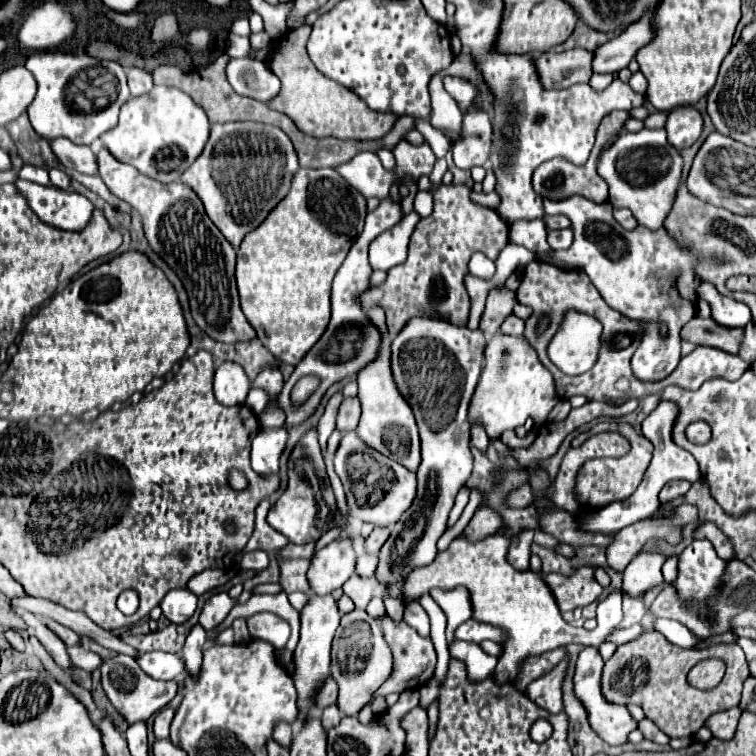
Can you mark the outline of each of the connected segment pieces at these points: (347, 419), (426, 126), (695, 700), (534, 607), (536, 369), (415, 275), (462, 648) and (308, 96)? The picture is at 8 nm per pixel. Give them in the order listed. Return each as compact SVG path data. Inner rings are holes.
M345 398L341 408L339 408L339 416L337 416L337 430L343 434L355 430L359 424L359 416L361 416L359 400L357 398Z
M415 118L415 128L427 140L437 159L444 158L449 148L457 140L455 138L449 138L441 131L434 129L427 119Z
M643 632L637 640L631 640L627 644L617 646L615 654L607 660L607 666L603 668L603 676L601 676L601 692L605 696L607 702L611 704L637 704L645 710L647 718L653 720L667 736L695 736L695 732L699 730L699 726L705 724L705 720L713 714L713 712L721 712L727 710L731 706L737 706L741 700L741 690L743 690L743 682L747 680L749 674L749 666L747 666L747 658L745 652L737 646L737 644L717 644L711 648L679 648L675 644L671 644L661 632ZM705 658L723 658L727 660L727 672L723 676L723 680L713 688L713 690L697 690L687 682L687 672L701 660ZM737 662L743 662L745 672L737 672Z
M491 536L477 544L457 538L451 542L451 546L445 552L437 554L437 560L433 560L429 568L417 568L417 572L410 572L404 584L404 594L407 598L418 597L426 593L426 590L435 587L443 590L451 590L455 586L469 588L473 602L473 618L503 628L509 634L503 652L503 684L517 678L519 664L527 656L543 654L559 646L567 646L571 642L583 646L599 646L605 642L609 634L613 634L619 628L623 620L619 591L612 591L598 604L596 613L599 613L599 626L595 630L573 628L561 618L555 596L547 586L547 582L543 580L543 574L517 572L505 558L507 546L509 546L509 538L505 536Z
M497 332L489 338L485 348L487 368L483 368L469 404L469 424L483 426L491 440L501 438L505 430L523 426L527 418L533 418L535 424L545 424L549 412L559 402L559 398L555 392L553 376L539 362L537 352L527 342L527 338Z
M461 184L441 186L437 192L433 192L435 210L417 224L409 242L407 260L399 266L393 266L381 286L375 286L371 292L361 296L365 310L373 304L381 304L385 308L387 332L391 340L415 316L443 318L457 326L467 324L469 294L463 280L469 272L467 262L471 254L481 252L487 258L497 260L499 252L509 242L509 226L503 224L495 210L473 204L469 200L469 192L471 190Z
M455 640L453 644L449 644L449 654L453 658L465 660L465 664L469 668L469 676L473 676L475 680L483 680L485 676L491 676L497 666L497 658L485 654L481 650L481 646L475 642Z
M301 26L297 30L287 32L279 40L279 54L271 60L269 68L279 76L283 82L281 96L273 98L269 102L271 108L277 108L279 112L285 112L305 134L313 138L339 138L339 140L379 140L383 138L393 124L397 122L397 116L391 112L375 112L371 110L355 92L341 86L339 82L321 76L321 72L313 66L307 54L307 38L311 34L311 26Z

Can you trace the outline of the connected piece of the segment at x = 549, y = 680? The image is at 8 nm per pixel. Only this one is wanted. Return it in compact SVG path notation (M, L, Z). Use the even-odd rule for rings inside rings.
M569 656L563 658L563 662L559 662L553 670L536 680L533 680L527 686L527 696L541 708L557 714L563 710L563 680L567 674L567 666L569 666Z

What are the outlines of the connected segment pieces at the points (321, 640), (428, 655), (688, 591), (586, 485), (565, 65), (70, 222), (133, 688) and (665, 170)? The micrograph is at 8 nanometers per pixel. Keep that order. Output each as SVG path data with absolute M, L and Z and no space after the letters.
M311 596L309 604L303 608L301 612L301 638L299 638L299 644L295 648L295 670L291 674L293 678L293 684L299 692L299 716L297 720L303 724L311 718L313 714L313 708L315 708L315 696L321 688L321 684L325 684L325 680L329 678L329 652L331 652L331 640L333 640L333 634L339 626L339 608L337 608L337 602L331 598L331 596Z
M389 616L383 620L383 632L385 632L385 640L389 642L391 652L395 656L393 658L395 666L393 666L393 674L389 676L389 680L383 684L383 688L377 690L377 696L391 694L391 692L399 694L409 688L421 688L433 676L435 662L437 662L437 654L435 654L431 638L421 638L417 632L413 632L413 628L409 624L405 624L405 622L395 624Z
M693 540L685 552L679 556L679 576L675 586L685 600L697 600L703 604L709 596L719 592L719 578L725 570L725 560L721 560L709 540Z
M603 422L597 424L597 432L621 432L623 436L629 436L631 442L631 452L629 456L623 458L599 458L587 460L577 476L577 498L581 500L581 504L591 506L591 508L603 508L615 500L625 500L635 492L635 478L643 478L651 458L653 458L653 444L641 436L631 424L627 422Z
M573 48L567 52L545 52L535 58L539 76L545 88L569 88L573 84L589 82L593 76L593 56L595 52L585 48Z
M27 180L15 182L17 190L25 196L29 208L39 216L39 220L61 228L61 230L81 230L91 220L93 204L77 192L65 192L55 186L41 186Z
M117 654L115 658L101 664L101 682L103 682L103 690L105 690L107 698L125 716L125 720L129 724L147 720L153 714L157 714L159 710L163 710L175 698L177 688L179 688L177 682L173 682L173 680L159 682L159 680L153 680L151 676L145 676L145 672L141 672L141 668L137 668L137 660L127 654Z
M665 130L625 132L617 142L601 154L597 174L609 186L609 204L613 208L629 208L637 222L647 228L661 228L673 208L677 188L683 174L683 158L675 146L669 144Z

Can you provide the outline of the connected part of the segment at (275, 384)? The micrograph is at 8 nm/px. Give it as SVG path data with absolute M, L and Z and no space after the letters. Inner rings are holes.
M273 364L273 366L265 366L251 384L253 384L253 388L263 388L271 396L275 396L283 388L283 376L281 376L279 368Z

